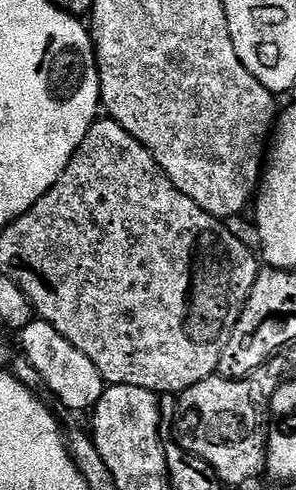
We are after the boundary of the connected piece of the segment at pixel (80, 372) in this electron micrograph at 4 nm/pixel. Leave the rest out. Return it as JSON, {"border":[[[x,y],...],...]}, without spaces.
{"border":[[[42,321],[30,323],[23,328],[21,338],[21,351],[22,354],[23,351],[27,354],[24,355],[26,362],[37,369],[42,384],[45,387],[47,385],[69,410],[87,413],[97,405],[97,401],[101,401],[105,384],[97,365],[93,365],[93,361],[89,361],[89,357],[85,357],[81,349],[65,341],[65,337],[61,337],[61,333],[53,329],[53,325]]]}

